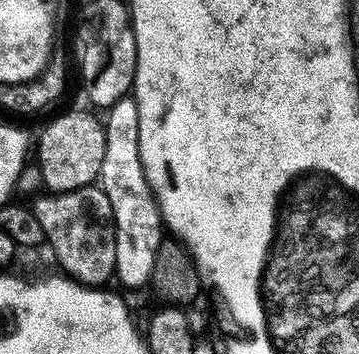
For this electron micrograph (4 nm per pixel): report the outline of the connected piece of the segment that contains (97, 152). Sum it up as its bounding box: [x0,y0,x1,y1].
[36,111,106,193]

